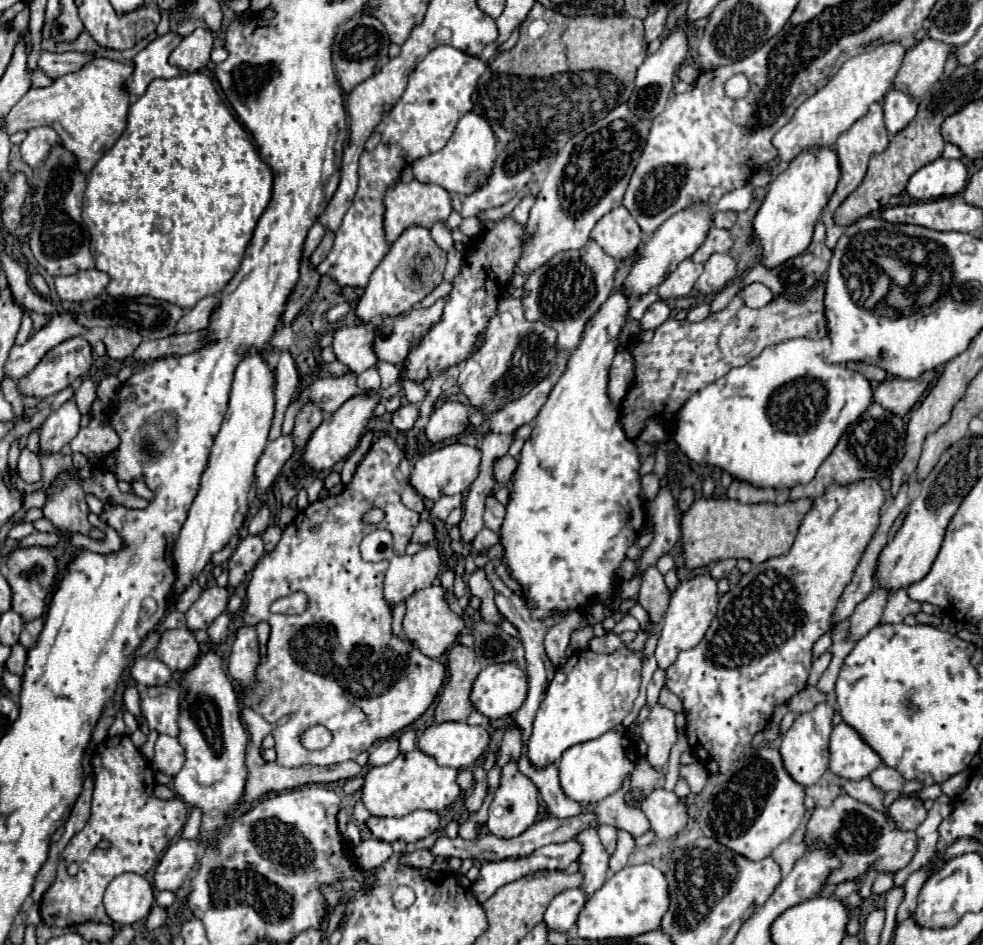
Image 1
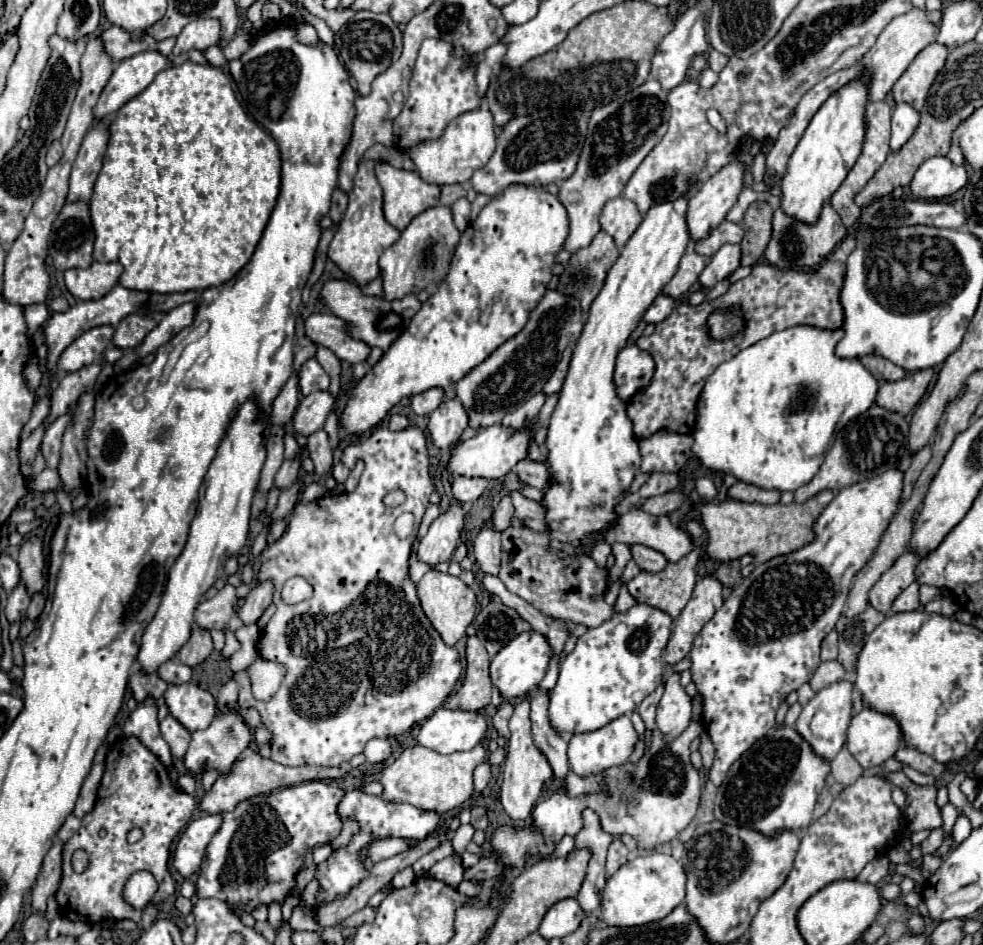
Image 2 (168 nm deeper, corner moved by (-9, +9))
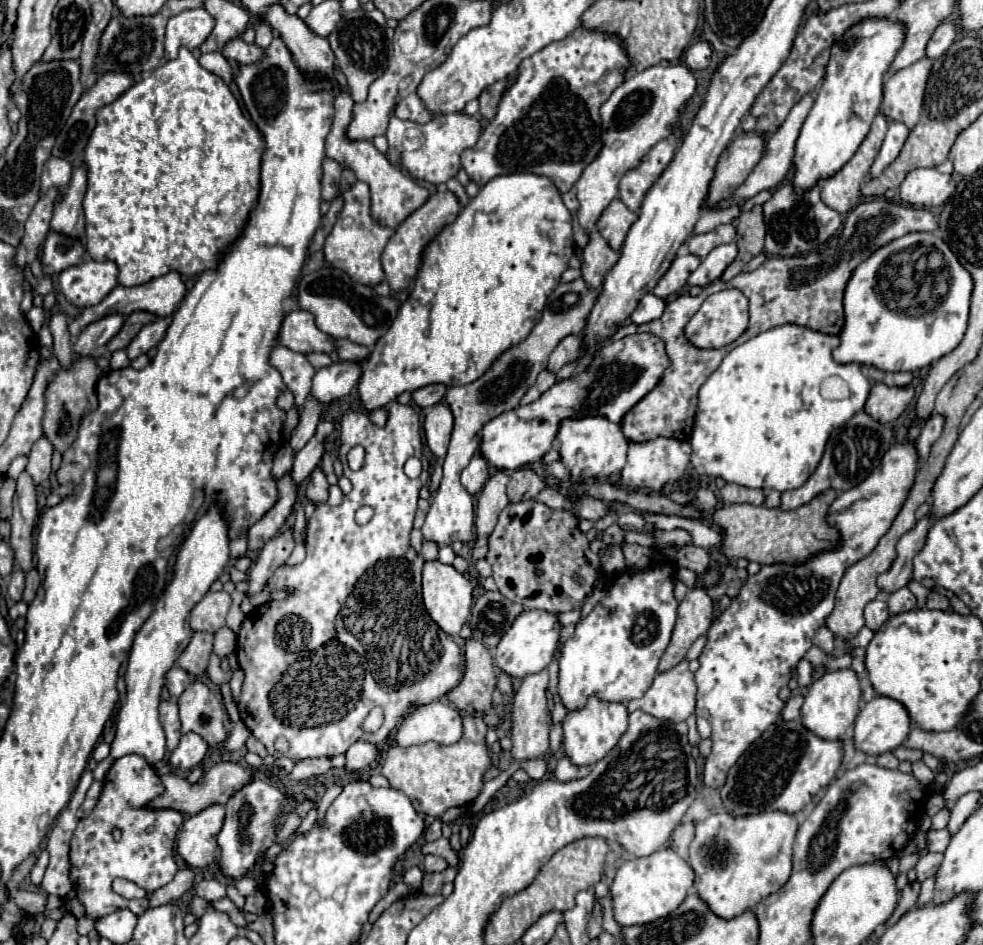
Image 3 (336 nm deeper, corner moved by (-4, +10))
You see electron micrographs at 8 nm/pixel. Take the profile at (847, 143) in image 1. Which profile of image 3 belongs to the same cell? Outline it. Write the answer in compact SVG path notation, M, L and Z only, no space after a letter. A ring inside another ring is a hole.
M878 113L870 127L870 133L858 147L856 155L838 173L828 177L826 183L822 183L822 201L830 209L834 209L838 213L850 213L850 209L854 209L858 205L860 185L864 183L864 179L880 151L886 129L888 129L886 117L882 113Z

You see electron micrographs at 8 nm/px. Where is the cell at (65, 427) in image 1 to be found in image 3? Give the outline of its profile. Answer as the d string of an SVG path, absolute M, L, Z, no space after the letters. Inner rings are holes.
M42 437L42 439L38 439L34 443L34 447L32 447L30 455L28 455L30 461L26 465L26 473L32 477L34 485L40 485L40 483L44 483L50 477L52 451L54 451L54 447L52 447L52 443L46 437Z

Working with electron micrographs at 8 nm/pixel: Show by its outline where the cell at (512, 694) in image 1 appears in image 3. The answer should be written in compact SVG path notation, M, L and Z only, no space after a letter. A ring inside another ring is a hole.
M536 609L522 611L516 617L516 621L512 623L512 627L504 633L498 647L494 649L494 663L514 679L516 677L522 679L526 675L540 673L554 659L554 653L558 649L560 629L562 629L562 625L558 621L558 615L552 611L536 611Z

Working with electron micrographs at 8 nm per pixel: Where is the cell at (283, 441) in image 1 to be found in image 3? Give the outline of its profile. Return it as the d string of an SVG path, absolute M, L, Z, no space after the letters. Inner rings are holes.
M334 361L328 367L316 371L312 381L312 395L326 403L346 397L362 375L362 367L356 361Z

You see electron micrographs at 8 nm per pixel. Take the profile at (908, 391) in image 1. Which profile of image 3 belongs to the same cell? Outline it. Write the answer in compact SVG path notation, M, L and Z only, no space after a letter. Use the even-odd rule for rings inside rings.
M876 383L870 389L864 411L880 423L890 423L890 421L896 421L904 413L904 409L912 401L912 397L914 397L912 385L888 387L884 383Z

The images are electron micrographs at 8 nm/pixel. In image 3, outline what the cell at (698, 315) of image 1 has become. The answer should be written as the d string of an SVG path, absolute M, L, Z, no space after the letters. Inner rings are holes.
M754 205L750 211L742 211L738 221L740 221L738 223L738 257L722 273L724 281L730 281L732 277L736 277L752 257L764 251L766 225L762 217L762 207Z

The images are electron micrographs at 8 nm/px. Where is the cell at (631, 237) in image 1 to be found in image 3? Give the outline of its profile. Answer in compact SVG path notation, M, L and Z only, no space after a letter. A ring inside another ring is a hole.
M614 199L604 209L604 213L598 221L598 231L614 251L620 251L624 245L626 233L636 219L638 219L636 213L632 213L620 199Z

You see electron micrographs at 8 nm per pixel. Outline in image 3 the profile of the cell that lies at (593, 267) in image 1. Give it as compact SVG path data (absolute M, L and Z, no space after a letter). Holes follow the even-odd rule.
M592 231L590 243L582 251L582 277L586 285L590 289L600 289L606 273L614 267L618 259L620 255L608 247L606 239L598 231Z

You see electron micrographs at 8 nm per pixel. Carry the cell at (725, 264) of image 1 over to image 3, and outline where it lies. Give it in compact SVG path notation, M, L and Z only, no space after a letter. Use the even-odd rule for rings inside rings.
M728 243L728 245L720 245L716 249L712 249L700 263L700 267L688 277L688 285L694 287L694 285L700 285L700 287L706 287L710 285L712 281L720 279L720 275L724 273L724 269L734 261L738 253L738 247L736 243Z

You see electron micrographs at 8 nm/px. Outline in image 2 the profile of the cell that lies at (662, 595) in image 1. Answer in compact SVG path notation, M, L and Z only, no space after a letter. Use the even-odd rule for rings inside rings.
M635 544L635 546L631 546L631 552L633 552L633 560L645 572L661 572L667 566L667 558L653 548Z

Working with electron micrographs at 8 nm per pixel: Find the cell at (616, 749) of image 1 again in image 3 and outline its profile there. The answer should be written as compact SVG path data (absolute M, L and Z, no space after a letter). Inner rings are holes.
M592 695L582 709L570 711L564 717L564 723L562 723L562 731L564 731L562 745L564 745L566 757L574 765L594 765L596 761L600 761L604 755L608 755L616 747L616 743L624 735L626 727L628 727L626 705L602 701L596 695Z

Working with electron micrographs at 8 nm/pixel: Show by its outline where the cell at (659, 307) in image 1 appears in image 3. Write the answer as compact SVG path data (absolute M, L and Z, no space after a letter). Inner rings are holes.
M646 293L646 295L640 299L638 307L632 311L630 319L632 319L632 323L636 323L636 325L654 321L654 319L658 319L658 317L664 313L664 307L666 307L666 303L664 303L660 297L656 297L656 295L652 295L652 293Z

